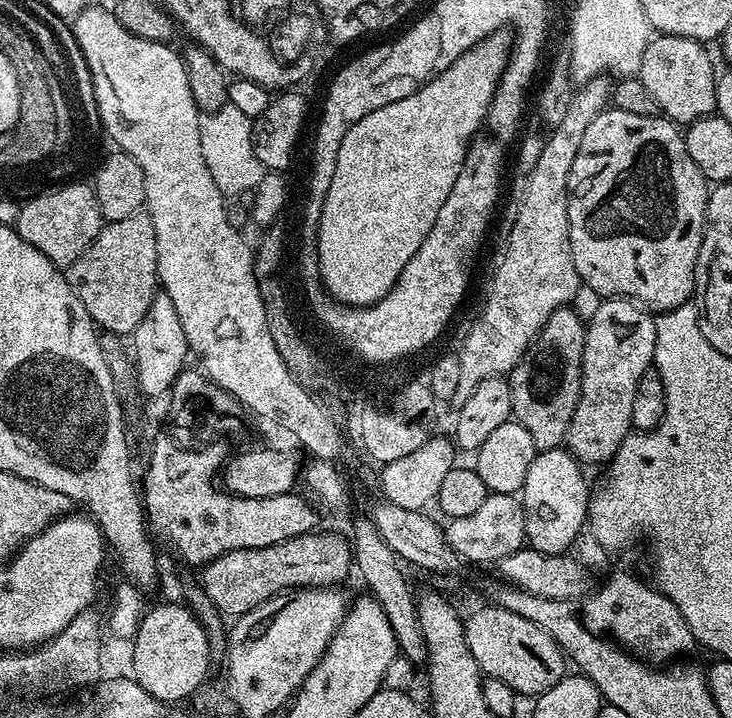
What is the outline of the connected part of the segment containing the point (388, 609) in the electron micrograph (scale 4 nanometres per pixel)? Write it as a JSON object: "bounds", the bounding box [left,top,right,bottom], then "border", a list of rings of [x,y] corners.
{"bounds":[350,518,427,662],"border":[[[364,518],[352,528],[350,543],[354,553],[354,568],[362,579],[368,583],[367,591],[382,606],[386,618],[390,622],[390,630],[394,632],[396,647],[399,655],[405,656],[407,660],[420,662],[425,659],[427,648],[424,645],[423,634],[419,626],[419,614],[417,610],[417,599],[413,596],[412,590],[404,581],[404,576],[400,573],[402,569],[401,561],[386,546],[386,542],[378,534],[376,525],[371,519]]]}

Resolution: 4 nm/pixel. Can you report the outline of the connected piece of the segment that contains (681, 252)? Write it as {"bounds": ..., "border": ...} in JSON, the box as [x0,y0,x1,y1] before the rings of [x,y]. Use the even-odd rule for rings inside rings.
{"bounds":[568,107,710,313],"border":[[[609,107],[599,112],[586,126],[586,134],[582,137],[582,146],[578,146],[578,154],[574,158],[574,166],[570,166],[568,179],[568,233],[570,234],[570,250],[574,254],[574,266],[580,275],[580,283],[600,298],[623,298],[631,300],[653,313],[669,312],[678,306],[689,303],[696,291],[696,263],[704,237],[704,219],[710,191],[709,181],[704,179],[702,170],[694,166],[690,154],[686,154],[686,142],[683,131],[663,115],[643,116],[642,114],[626,114],[626,110]]]}

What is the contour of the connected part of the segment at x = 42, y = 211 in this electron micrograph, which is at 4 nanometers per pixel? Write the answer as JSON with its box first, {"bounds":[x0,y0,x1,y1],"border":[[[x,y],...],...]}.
{"bounds":[14,183,102,266],"border":[[[61,183],[25,199],[20,204],[20,213],[14,225],[19,236],[30,242],[30,246],[42,250],[42,254],[46,254],[46,258],[57,266],[73,264],[91,246],[102,227],[95,187],[91,183],[70,183]]]}

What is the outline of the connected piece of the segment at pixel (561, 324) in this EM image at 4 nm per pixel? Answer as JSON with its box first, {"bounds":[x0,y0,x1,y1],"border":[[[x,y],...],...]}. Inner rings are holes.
{"bounds":[508,306,585,452],"border":[[[569,306],[554,310],[542,326],[542,330],[534,338],[534,342],[524,352],[524,357],[512,368],[508,385],[512,391],[512,415],[519,424],[526,426],[530,438],[534,438],[537,452],[545,452],[551,448],[561,447],[568,439],[570,418],[574,418],[574,410],[580,397],[580,370],[582,368],[582,350],[584,349],[585,321]]]}

